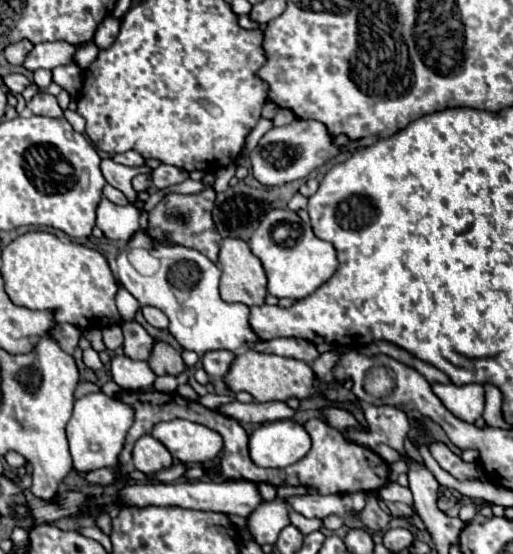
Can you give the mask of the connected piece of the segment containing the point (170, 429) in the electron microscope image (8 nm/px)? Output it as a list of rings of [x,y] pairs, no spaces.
[[[170,420],[154,426],[152,436],[160,440],[174,458],[192,466],[218,458],[224,448],[222,436],[208,426],[190,420]]]

